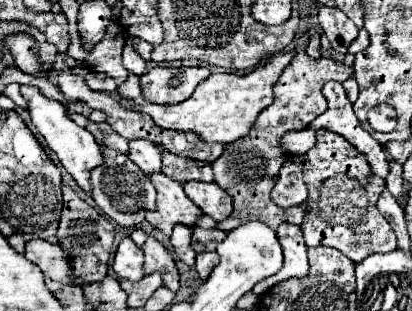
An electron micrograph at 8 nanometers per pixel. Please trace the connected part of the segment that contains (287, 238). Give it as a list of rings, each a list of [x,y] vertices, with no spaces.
[[[282,222],[276,230],[278,240],[282,244],[284,250],[284,266],[280,268],[280,272],[276,276],[270,276],[268,280],[262,280],[260,284],[254,286],[256,294],[266,292],[268,288],[272,288],[274,284],[288,280],[292,276],[306,276],[308,274],[308,258],[306,258],[306,244],[302,238],[302,230],[300,226]]]

